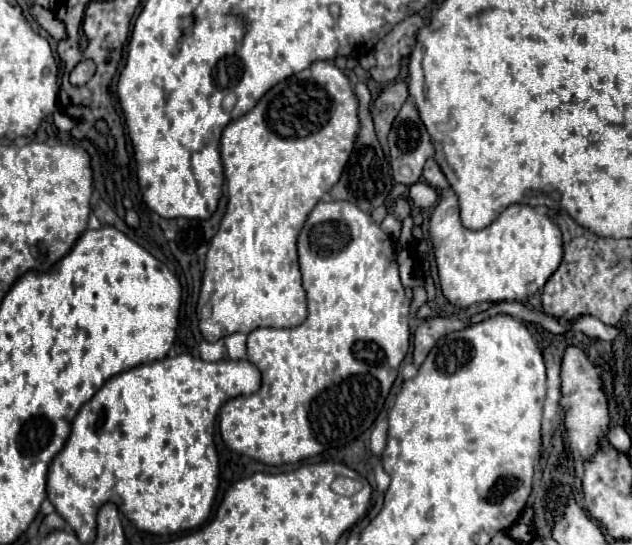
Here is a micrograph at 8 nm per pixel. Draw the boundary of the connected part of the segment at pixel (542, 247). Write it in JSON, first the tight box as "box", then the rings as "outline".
{"box":[429,195,563,309],"outline":[[[457,195],[443,197],[431,213],[429,219],[429,237],[433,243],[433,253],[439,269],[441,291],[449,299],[449,303],[467,309],[473,303],[495,303],[495,301],[523,301],[525,297],[539,291],[551,273],[559,267],[563,247],[561,247],[561,231],[549,217],[539,215],[529,205],[511,205],[507,207],[489,227],[481,231],[471,231],[461,225],[459,219],[459,203]]]}

